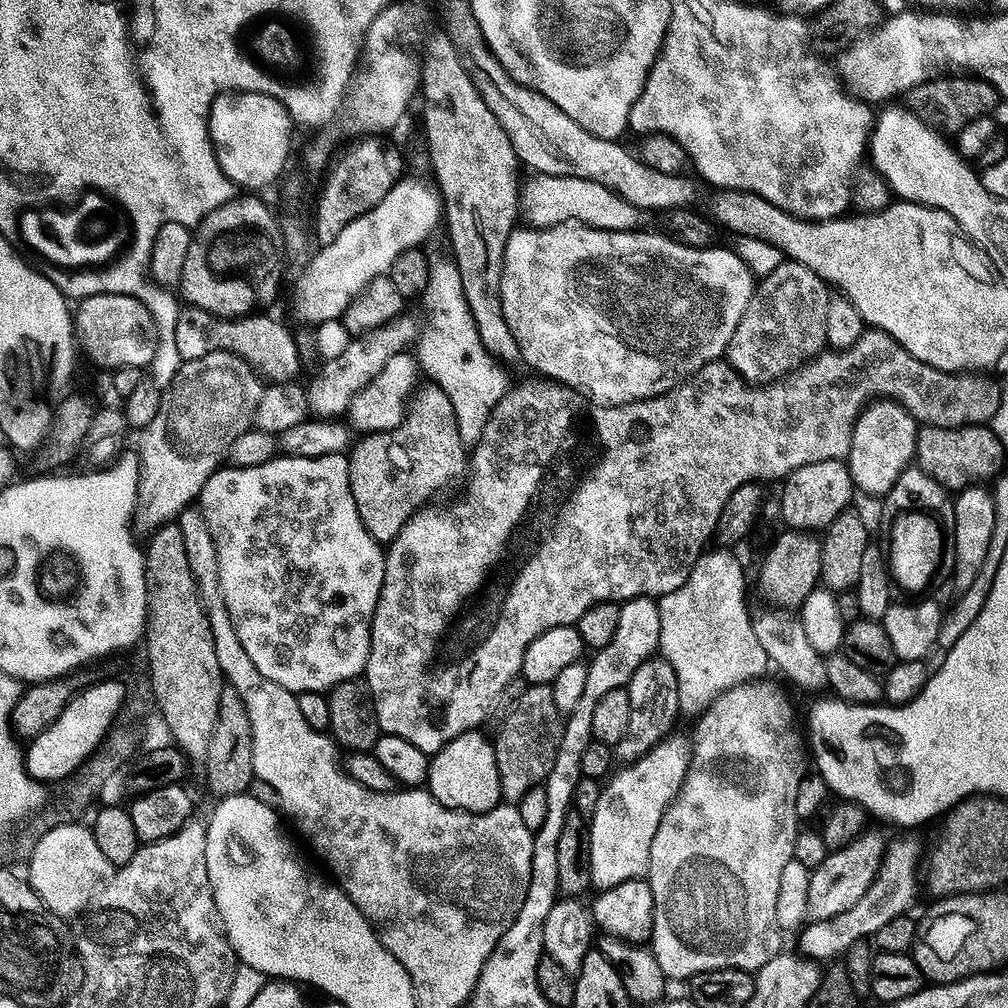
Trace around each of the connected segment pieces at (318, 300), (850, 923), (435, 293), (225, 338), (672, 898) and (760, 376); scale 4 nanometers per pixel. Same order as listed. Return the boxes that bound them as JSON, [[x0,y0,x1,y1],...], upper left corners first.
[[292,178,442,326],[798,840,922,960],[414,259,510,446],[174,307,300,384],[646,678,806,982],[726,259,829,386]]

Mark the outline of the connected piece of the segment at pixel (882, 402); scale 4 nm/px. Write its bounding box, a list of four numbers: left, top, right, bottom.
[846,398,917,498]

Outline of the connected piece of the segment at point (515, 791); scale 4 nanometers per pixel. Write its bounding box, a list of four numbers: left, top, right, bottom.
[494,684,564,802]

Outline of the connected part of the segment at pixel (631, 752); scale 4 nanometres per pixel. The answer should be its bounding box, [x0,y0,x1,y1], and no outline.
[614,658,681,762]

